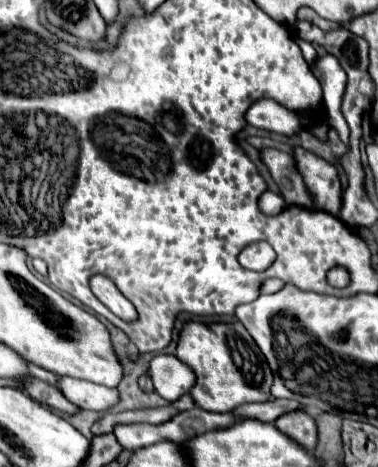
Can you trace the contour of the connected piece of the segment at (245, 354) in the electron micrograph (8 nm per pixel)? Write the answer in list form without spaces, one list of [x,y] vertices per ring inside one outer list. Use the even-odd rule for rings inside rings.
[[[188,322],[178,338],[176,358],[192,368],[196,384],[190,390],[194,404],[208,412],[232,412],[248,402],[270,400],[272,372],[256,348],[254,340],[240,322],[214,324],[212,328],[200,322]]]

